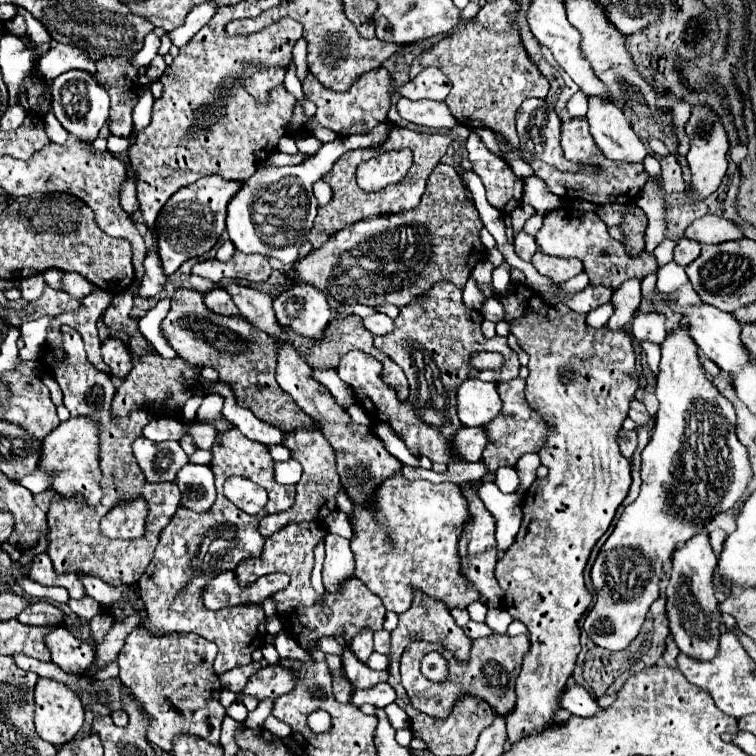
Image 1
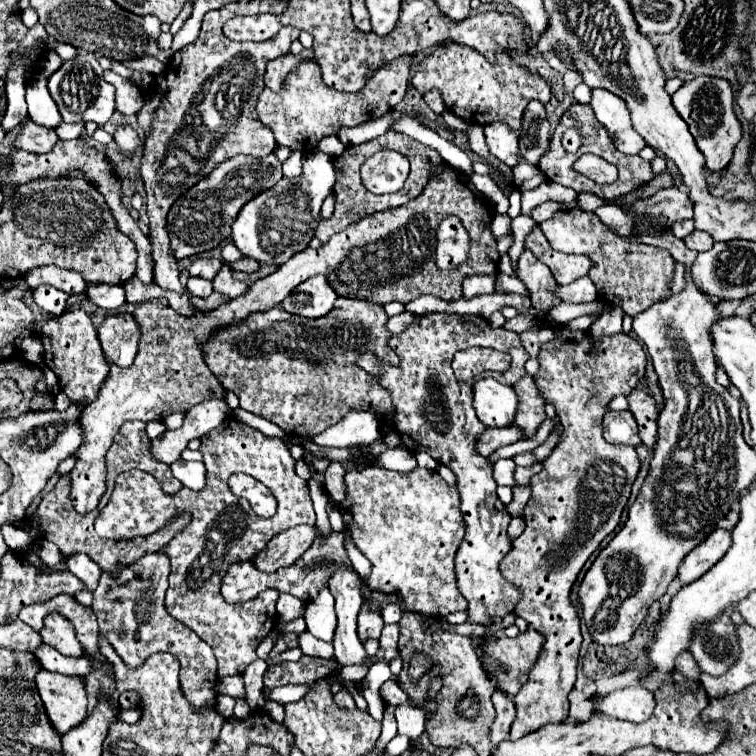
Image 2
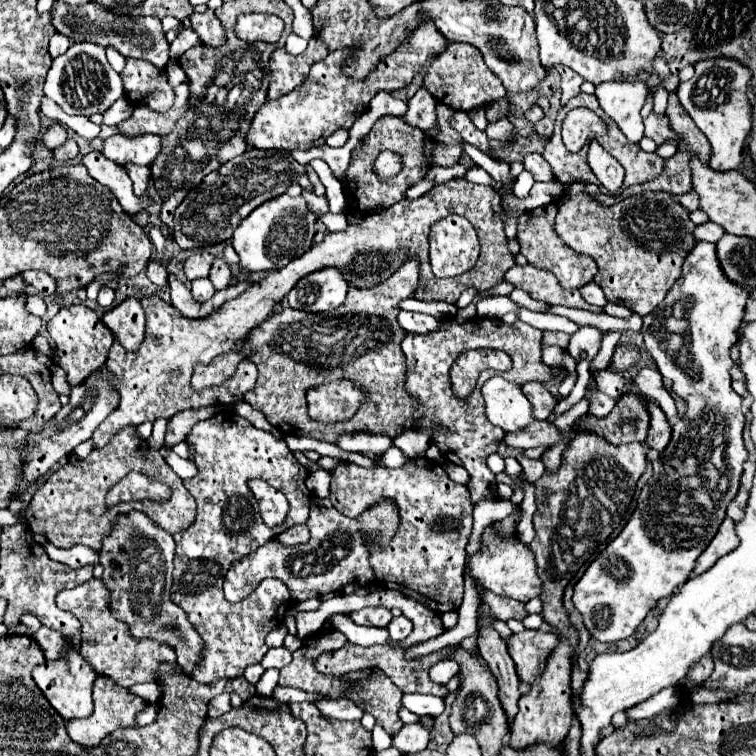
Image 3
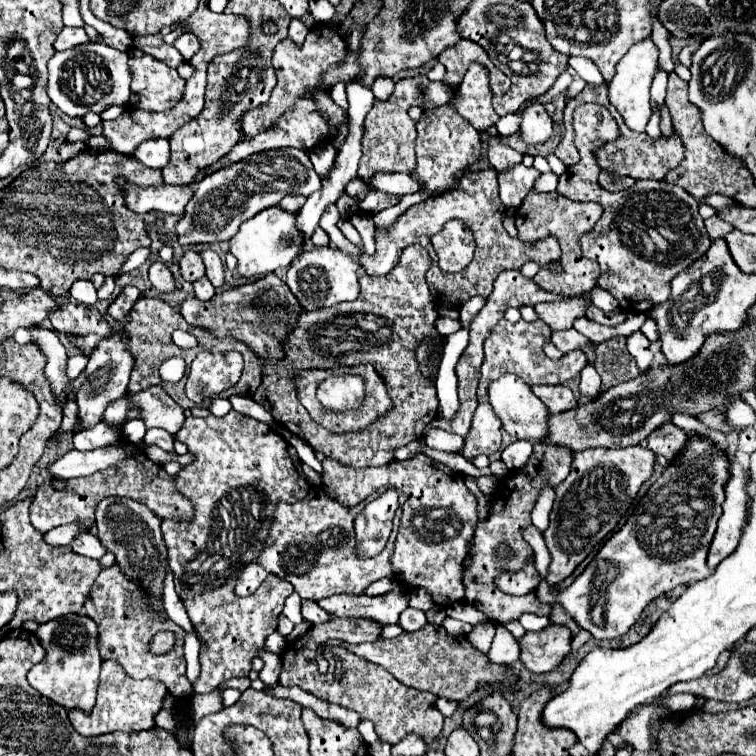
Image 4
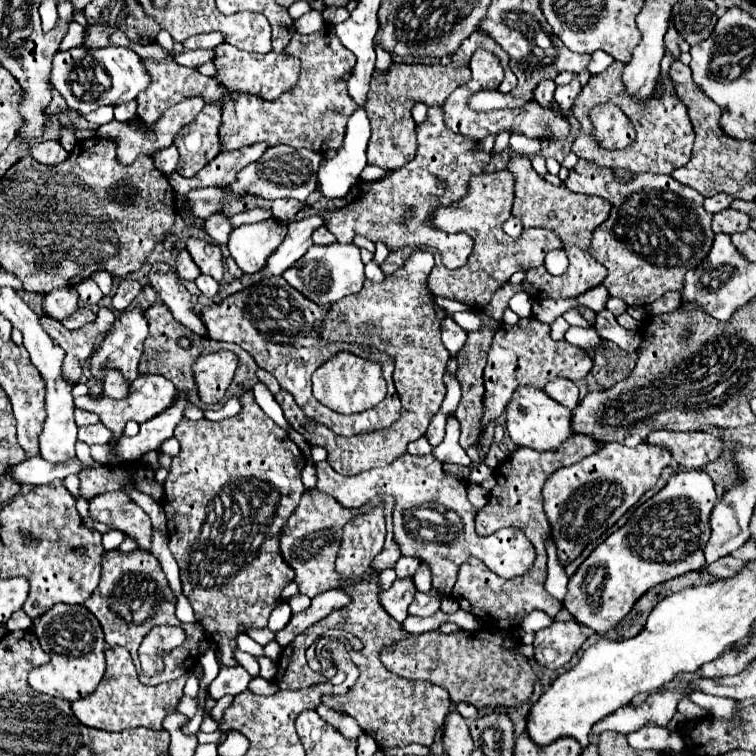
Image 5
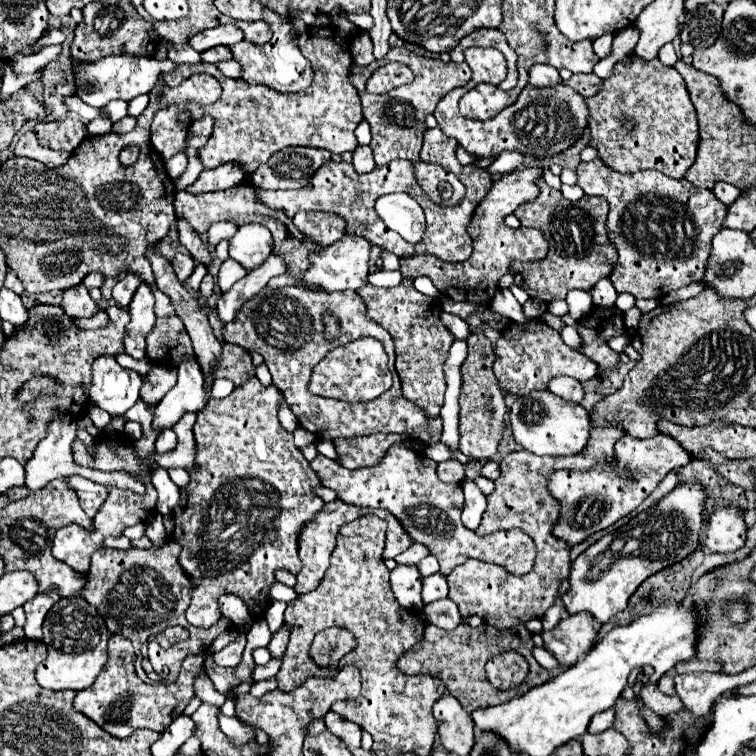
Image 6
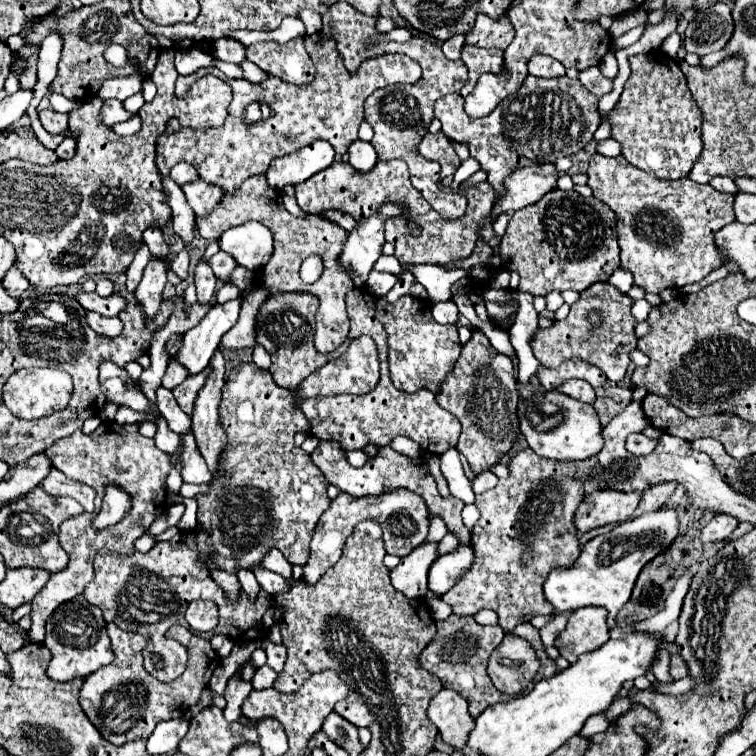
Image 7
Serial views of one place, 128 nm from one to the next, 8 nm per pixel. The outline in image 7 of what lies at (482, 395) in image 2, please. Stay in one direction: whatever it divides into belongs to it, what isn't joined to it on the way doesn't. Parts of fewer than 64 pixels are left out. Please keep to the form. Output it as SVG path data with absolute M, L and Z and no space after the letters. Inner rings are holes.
M558 390L544 392L536 398L528 396L520 400L520 408L516 410L520 420L520 432L526 438L528 446L542 458L554 458L554 460L586 460L590 456L596 456L600 448L604 446L602 438L602 426L596 416L596 410L592 404L574 400L570 396L560 394ZM550 410L550 412L544 412Z

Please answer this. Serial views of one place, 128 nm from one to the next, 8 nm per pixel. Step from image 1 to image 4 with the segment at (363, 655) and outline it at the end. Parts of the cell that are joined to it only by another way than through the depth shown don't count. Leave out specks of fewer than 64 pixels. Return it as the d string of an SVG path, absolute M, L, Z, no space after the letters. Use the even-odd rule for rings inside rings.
M396 588L384 596L330 596L318 602L322 610L332 616L346 616L346 618L364 618L376 620L378 624L396 624L400 612L408 608L408 592Z

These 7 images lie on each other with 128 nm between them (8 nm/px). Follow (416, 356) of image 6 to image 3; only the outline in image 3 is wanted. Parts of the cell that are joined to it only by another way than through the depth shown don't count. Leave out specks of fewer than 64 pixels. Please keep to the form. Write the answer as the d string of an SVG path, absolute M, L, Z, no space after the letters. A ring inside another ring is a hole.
M408 258L386 282L368 290L350 288L344 304L332 312L310 314L284 306L280 312L270 314L268 320L248 332L244 348L224 352L208 366L196 366L192 388L202 390L220 386L235 373L239 362L252 360L258 368L258 382L250 392L246 392L244 400L264 412L266 420L286 434L336 442L340 434L352 430L368 430L392 438L404 430L416 430L416 422L412 418L414 400L404 390L406 364L400 342L404 340L406 330L396 322L400 312L398 302L410 298L416 286L418 260ZM332 380L350 380L360 388L368 388L368 400L360 404L360 412L356 412L352 420L320 424L308 416L306 390Z

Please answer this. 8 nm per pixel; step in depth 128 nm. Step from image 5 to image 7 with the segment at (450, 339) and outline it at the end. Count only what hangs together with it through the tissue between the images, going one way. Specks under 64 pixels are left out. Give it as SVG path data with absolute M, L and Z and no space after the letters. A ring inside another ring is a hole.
M452 300L434 304L432 314L434 314L434 320L438 320L440 324L456 324L458 322L458 308Z

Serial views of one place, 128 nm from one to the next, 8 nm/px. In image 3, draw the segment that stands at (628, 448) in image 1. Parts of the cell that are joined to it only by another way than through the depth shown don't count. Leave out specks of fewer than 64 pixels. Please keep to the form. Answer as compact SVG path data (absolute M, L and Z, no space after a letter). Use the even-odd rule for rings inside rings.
M630 392L618 398L614 410L608 416L596 418L592 414L586 414L574 424L574 430L594 432L606 438L610 444L618 446L628 442L644 442L650 424L648 420L650 416L640 396Z

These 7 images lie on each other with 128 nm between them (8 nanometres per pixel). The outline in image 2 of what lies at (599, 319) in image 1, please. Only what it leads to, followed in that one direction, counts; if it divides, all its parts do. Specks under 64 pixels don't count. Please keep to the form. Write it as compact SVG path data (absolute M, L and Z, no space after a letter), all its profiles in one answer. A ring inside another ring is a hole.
M592 314L592 316L580 316L580 318L572 320L572 322L568 322L568 326L570 326L572 330L586 330L586 328L590 328L590 326L592 326L592 322L594 322L594 320L598 320L598 316L600 316L600 314Z

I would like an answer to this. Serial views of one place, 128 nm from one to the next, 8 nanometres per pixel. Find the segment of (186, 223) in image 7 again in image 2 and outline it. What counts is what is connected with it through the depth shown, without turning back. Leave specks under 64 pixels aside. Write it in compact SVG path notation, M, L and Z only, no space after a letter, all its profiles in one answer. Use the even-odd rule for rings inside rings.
M224 264L222 270L220 270L220 272L216 274L216 278L214 278L214 290L226 294L228 298L234 298L234 296L242 296L244 292L248 292L248 284L236 280L236 278L232 276L232 270Z

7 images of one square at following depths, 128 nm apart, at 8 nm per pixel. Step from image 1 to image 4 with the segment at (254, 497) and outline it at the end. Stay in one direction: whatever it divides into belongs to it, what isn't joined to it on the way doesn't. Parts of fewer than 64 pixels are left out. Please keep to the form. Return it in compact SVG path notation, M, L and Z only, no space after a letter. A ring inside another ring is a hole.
M310 488L306 498L298 500L296 504L282 502L276 506L272 528L268 532L268 540L260 556L248 566L242 568L242 574L236 580L234 594L236 596L250 596L262 584L268 574L276 574L288 580L294 586L294 592L302 600L322 600L332 594L362 594L366 586L372 582L392 576L390 556L394 552L394 540L399 530L402 516L402 506L407 500L406 495L399 490L399 507L394 516L394 530L388 538L386 548L376 554L374 558L360 558L354 548L354 520L364 507L378 498L386 488L378 489L354 508L344 508L338 502L330 500L322 488Z

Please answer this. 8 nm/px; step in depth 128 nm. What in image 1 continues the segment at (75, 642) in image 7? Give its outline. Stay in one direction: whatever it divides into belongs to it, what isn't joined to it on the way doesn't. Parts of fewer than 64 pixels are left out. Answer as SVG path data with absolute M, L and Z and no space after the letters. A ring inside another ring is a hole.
M38 678L36 690L34 690L34 726L40 738L60 748L80 732L82 724L84 724L84 706L80 698L66 684L60 684L48 678Z

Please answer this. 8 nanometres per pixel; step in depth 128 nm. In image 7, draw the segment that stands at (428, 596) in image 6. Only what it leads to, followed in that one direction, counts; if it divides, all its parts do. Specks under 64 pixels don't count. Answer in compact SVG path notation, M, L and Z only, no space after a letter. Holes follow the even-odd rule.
M458 546L454 552L440 556L428 572L428 588L436 596L444 596L456 580L462 576L462 572L472 564L474 550L472 546Z

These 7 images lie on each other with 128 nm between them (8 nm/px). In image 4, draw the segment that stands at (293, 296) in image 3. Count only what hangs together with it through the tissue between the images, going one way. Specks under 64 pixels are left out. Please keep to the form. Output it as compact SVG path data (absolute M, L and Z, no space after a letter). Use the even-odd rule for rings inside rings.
M332 246L314 248L312 252L302 252L302 256L288 268L286 284L292 290L292 294L298 298L304 310L316 310L316 308L334 306L340 302L356 300L360 292L360 284L356 276L358 268L360 264L348 254L340 252L338 248L332 248Z

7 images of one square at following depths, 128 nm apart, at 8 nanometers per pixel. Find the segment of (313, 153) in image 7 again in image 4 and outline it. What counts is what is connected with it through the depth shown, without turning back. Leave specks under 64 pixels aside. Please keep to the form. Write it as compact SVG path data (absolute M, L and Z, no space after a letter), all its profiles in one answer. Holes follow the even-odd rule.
M278 148L252 154L246 160L228 164L196 182L194 196L176 222L178 242L184 246L230 240L242 222L268 206L276 206L286 194L310 196L316 190L320 190L320 176L314 172L308 152L298 148Z

